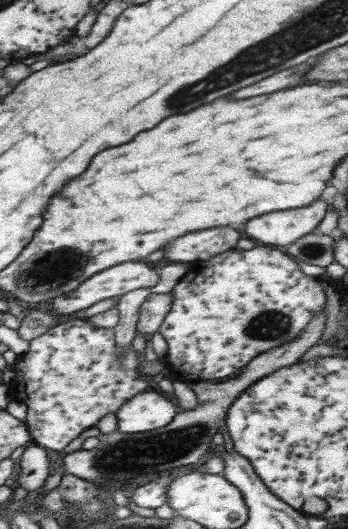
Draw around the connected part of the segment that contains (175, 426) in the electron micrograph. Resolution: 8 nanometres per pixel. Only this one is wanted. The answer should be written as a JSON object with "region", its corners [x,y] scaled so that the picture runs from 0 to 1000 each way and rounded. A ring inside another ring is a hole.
{"region":[[[917,588],[897,597],[897,603],[888,607],[882,618],[874,620],[868,633],[830,645],[828,648],[813,648],[805,656],[793,660],[776,660],[753,671],[736,671],[718,686],[710,686],[701,692],[701,701],[687,701],[672,711],[672,716],[661,720],[644,720],[644,724],[603,724],[595,718],[549,722],[537,718],[532,724],[563,749],[563,766],[537,773],[534,777],[517,775],[494,790],[494,796],[486,796],[471,807],[437,811],[437,815],[422,817],[397,817],[397,819],[345,819],[342,815],[328,813],[307,820],[284,820],[279,824],[282,843],[259,851],[218,851],[216,854],[201,854],[184,864],[184,894],[213,898],[216,902],[230,902],[241,909],[273,913],[305,913],[305,909],[351,909],[351,864],[356,864],[356,894],[414,894],[414,898],[431,898],[431,894],[454,894],[454,890],[483,890],[489,883],[517,883],[517,887],[534,883],[552,883],[555,877],[572,873],[572,866],[583,864],[586,858],[598,854],[598,847],[609,841],[603,836],[612,822],[635,817],[644,811],[647,803],[647,784],[652,773],[661,769],[661,764],[707,735],[718,732],[718,724],[741,720],[747,713],[805,698],[805,694],[825,694],[842,686],[856,684],[862,673],[871,667],[879,667],[897,652],[914,648],[920,633],[931,622],[931,607],[937,607],[937,590]]]}

